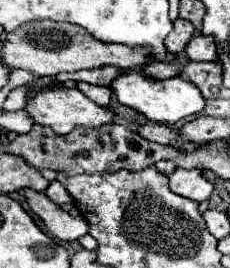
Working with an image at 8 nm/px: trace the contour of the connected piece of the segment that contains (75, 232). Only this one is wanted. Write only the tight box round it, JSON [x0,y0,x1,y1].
[24,188,88,242]

